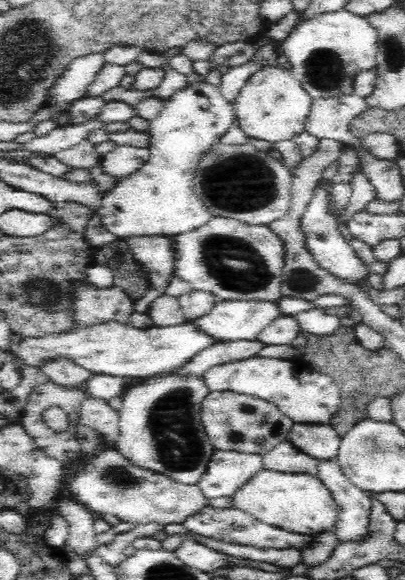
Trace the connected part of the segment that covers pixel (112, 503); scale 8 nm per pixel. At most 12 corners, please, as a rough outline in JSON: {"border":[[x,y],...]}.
{"border":[[113,448],[67,494],[120,522],[181,523],[209,507],[199,486],[135,468]]}

